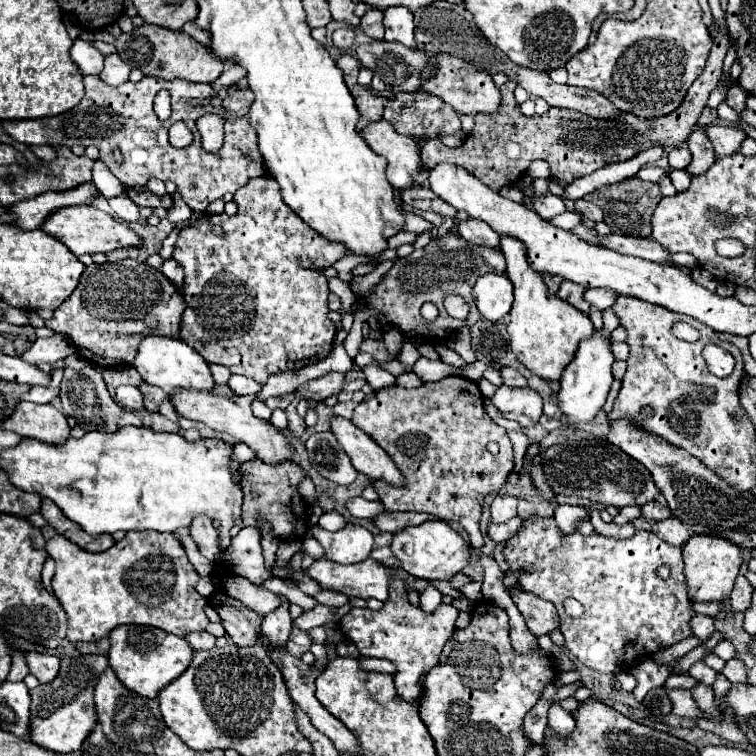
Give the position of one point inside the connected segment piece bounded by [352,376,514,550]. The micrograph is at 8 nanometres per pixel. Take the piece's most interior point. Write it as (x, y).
(437, 434)

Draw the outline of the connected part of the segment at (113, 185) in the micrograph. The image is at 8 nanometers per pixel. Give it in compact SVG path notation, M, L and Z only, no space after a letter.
M98 160L94 162L94 168L92 168L92 182L100 190L100 194L118 194L118 196L126 194L122 182Z

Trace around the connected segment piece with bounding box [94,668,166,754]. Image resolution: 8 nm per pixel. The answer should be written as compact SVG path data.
M108 668L96 684L94 702L96 702L98 722L110 742L114 742L116 746L144 752L144 754L154 752L154 742L160 738L162 730L166 728L156 700L150 700L150 698L130 692L126 686L122 686L122 682L116 678L112 668Z

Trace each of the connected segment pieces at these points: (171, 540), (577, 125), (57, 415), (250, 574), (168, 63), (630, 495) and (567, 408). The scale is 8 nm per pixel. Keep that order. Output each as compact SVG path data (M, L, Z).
M130 530L110 550L98 554L84 552L82 548L74 546L74 542L70 542L68 538L56 534L52 540L46 542L46 550L56 560L56 574L52 578L52 588L62 608L66 610L70 642L100 640L122 624L156 626L164 632L186 638L186 634L190 632L206 630L210 622L204 612L208 598L198 594L194 588L196 582L200 580L200 574L190 564L182 544L174 534L158 534L152 530Z
M716 30L716 40L706 60L704 72L686 92L684 102L678 106L678 110L674 110L674 114L666 114L654 120L638 118L630 112L618 112L618 118L610 118L610 122L598 122L566 108L550 108L542 116L524 116L520 112L518 102L514 100L516 82L508 80L500 88L502 102L498 110L492 114L474 116L474 130L466 136L462 146L448 148L438 138L432 138L422 146L420 158L426 168L434 168L442 162L462 166L492 190L500 190L514 184L518 176L528 170L530 162L538 158L550 164L552 178L556 178L558 182L574 182L576 178L592 174L594 170L604 168L608 164L630 160L652 146L682 146L688 138L688 132L694 130L694 124L702 108L706 106L710 92L720 82L722 60L726 56L726 50L728 38Z
M20 402L4 426L6 430L26 438L42 440L46 444L62 444L70 436L66 416L52 404Z
M242 528L238 536L232 538L230 548L224 550L224 562L228 572L244 576L252 584L260 584L272 576L272 572L264 568L262 546L256 528Z
M142 24L134 28L130 34L120 34L114 46L118 48L118 54L128 62L128 66L140 68L144 76L158 76L164 80L184 78L190 82L212 84L224 72L224 62L214 58L214 54L210 54L206 46L186 36L184 32L174 32L152 24Z
M580 440L550 446L544 450L544 476L556 494L576 496L580 500L624 508L624 506L644 506L654 502L660 496L660 490L654 486L652 474L640 462L634 462L626 452L608 440Z
M600 330L594 332L592 338L580 342L576 358L566 366L562 378L560 378L560 390L558 390L558 406L566 418L566 426L574 428L580 422L590 422L596 418L596 414L602 410L606 402L606 394L612 384L612 362L614 356L610 352L610 340L602 336Z

